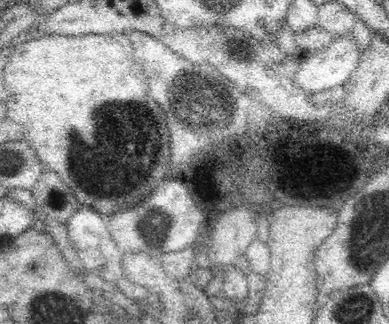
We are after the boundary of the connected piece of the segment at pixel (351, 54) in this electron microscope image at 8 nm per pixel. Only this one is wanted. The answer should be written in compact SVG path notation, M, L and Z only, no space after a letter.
M350 32L339 36L327 48L303 55L294 83L301 88L307 88L307 82L321 82L325 88L339 86L355 72L361 52Z

